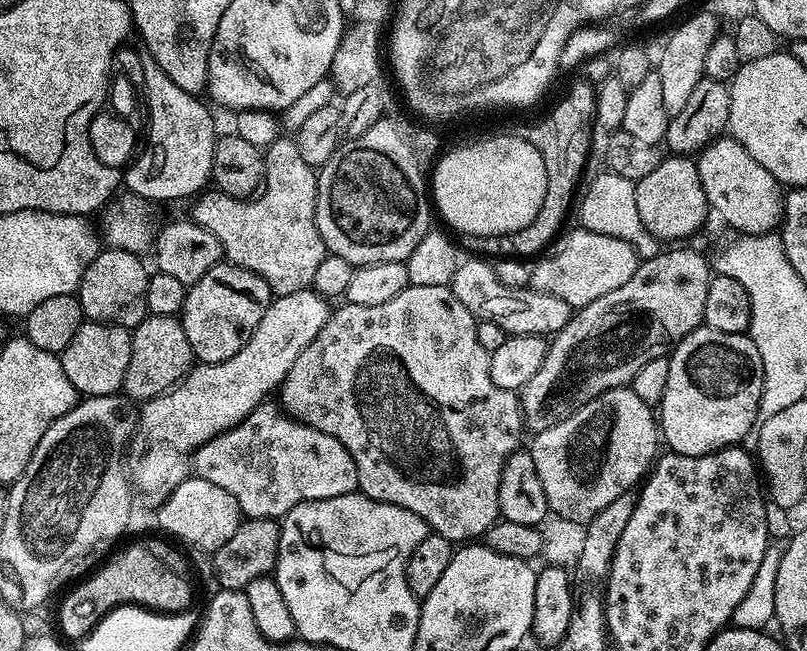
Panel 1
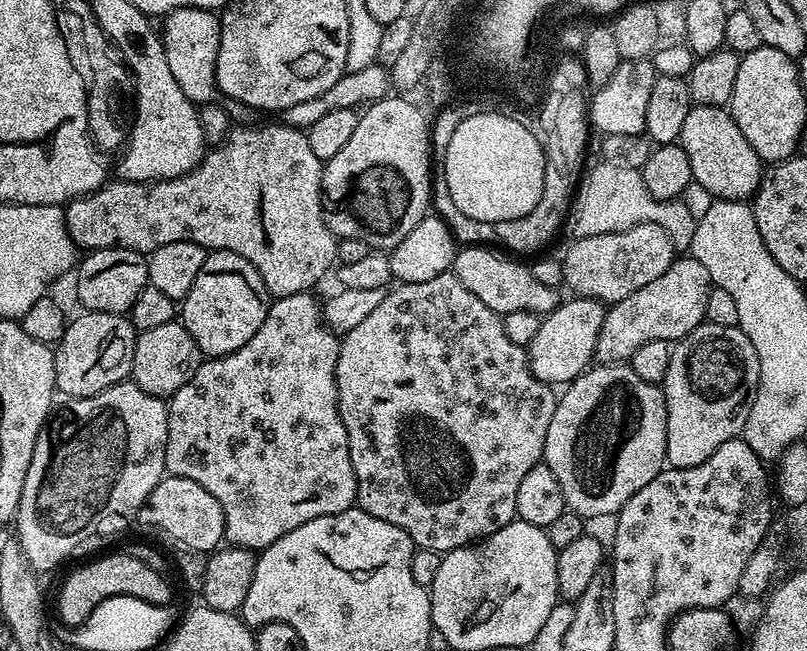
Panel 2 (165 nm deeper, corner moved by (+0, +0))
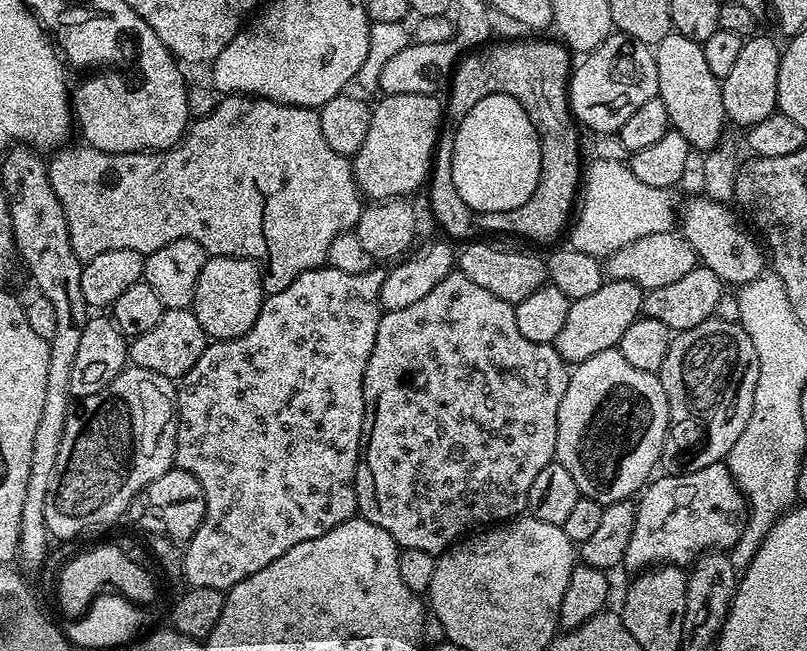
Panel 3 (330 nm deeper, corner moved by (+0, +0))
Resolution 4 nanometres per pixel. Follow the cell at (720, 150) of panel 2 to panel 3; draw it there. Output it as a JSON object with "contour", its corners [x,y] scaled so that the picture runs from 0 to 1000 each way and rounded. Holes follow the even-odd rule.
{"contour":[[[834,52],[820,58],[820,65],[812,69],[813,100],[815,101],[815,152],[825,163],[828,189],[845,212],[850,212],[854,229],[876,237],[893,220],[892,207],[897,203],[900,180],[895,163],[893,123],[887,118],[875,95],[875,83],[869,63],[856,61],[841,52]]]}

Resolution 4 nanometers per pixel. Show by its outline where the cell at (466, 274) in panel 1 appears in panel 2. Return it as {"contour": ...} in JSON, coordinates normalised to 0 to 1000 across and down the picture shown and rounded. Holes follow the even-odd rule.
{"contour":[[[571,379],[564,389],[558,415],[565,422],[568,433],[572,433],[572,439],[577,439],[577,445],[582,445],[587,458],[592,458],[601,470],[607,470],[607,476],[620,481],[621,487],[637,482],[637,476],[652,476],[673,488],[695,467],[695,444],[667,433],[667,427],[662,427],[659,413],[653,404],[633,392],[621,390],[613,379],[610,379],[611,382],[600,379]]]}

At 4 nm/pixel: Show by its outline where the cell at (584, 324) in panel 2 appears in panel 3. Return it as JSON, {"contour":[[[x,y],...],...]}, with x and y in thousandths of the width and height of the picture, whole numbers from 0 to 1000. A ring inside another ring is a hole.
{"contour":[[[750,429],[736,452],[727,458],[716,458],[704,469],[701,495],[696,501],[686,533],[691,544],[705,561],[720,559],[726,550],[736,550],[736,544],[746,544],[746,538],[756,538],[767,530],[771,513],[787,493],[792,492],[798,476],[799,444],[786,433]]]}

